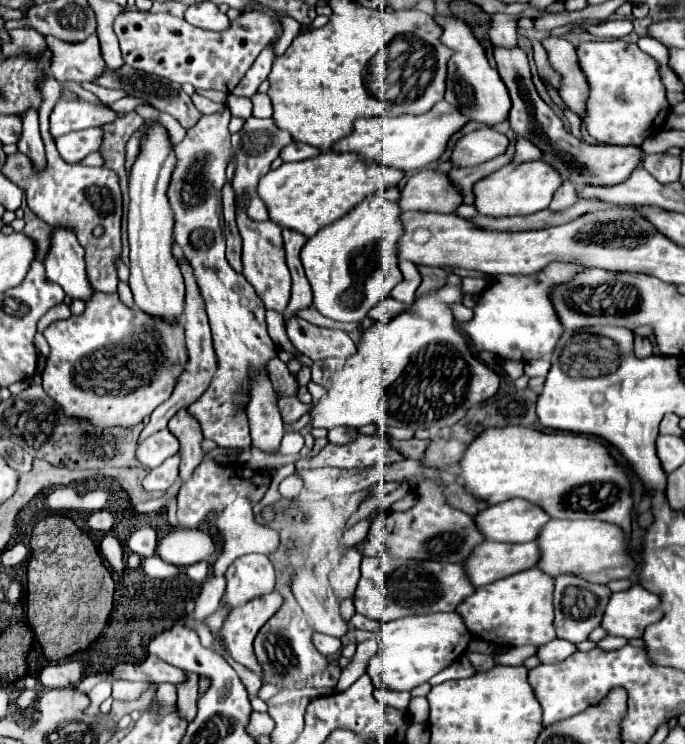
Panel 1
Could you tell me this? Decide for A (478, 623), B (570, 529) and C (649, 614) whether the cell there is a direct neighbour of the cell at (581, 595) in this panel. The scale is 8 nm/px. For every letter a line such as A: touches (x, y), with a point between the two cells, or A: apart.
A: touches (553, 608)
B: touches (581, 577)
C: touches (605, 608)

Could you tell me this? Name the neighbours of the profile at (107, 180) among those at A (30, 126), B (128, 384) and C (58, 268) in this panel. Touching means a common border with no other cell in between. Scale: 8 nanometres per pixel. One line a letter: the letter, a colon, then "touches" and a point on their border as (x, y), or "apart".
A: touches (43, 147)
B: touches (106, 292)
C: touches (85, 261)

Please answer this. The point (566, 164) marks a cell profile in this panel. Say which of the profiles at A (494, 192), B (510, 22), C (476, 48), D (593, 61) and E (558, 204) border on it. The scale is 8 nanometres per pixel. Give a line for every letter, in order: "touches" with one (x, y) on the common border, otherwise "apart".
A: touches (554, 168)
B: touches (505, 47)
C: touches (506, 90)
D: touches (620, 144)
E: touches (571, 183)

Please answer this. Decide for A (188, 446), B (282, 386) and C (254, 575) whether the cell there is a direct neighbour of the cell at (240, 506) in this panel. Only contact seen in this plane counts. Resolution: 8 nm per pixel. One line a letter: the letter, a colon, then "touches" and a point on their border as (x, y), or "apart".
A: apart
B: apart
C: touches (241, 556)

